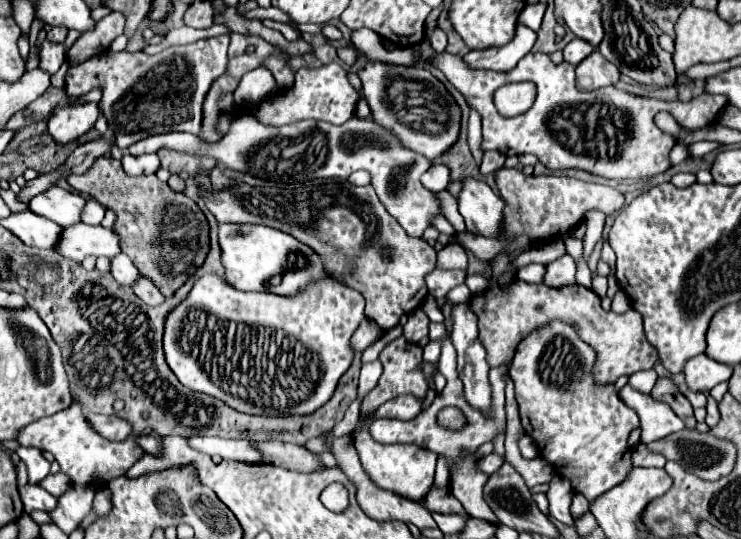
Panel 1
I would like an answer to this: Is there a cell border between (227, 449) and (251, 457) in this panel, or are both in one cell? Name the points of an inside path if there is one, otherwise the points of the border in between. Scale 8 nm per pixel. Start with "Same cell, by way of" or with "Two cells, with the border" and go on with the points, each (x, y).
Same cell, by way of (239, 453)

